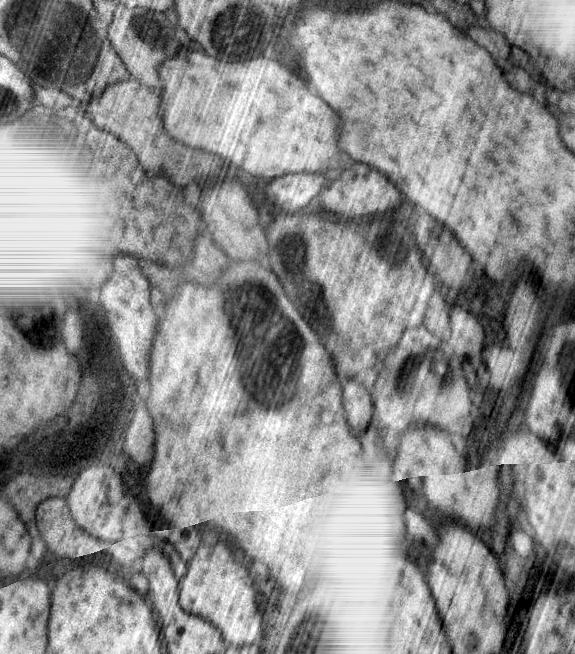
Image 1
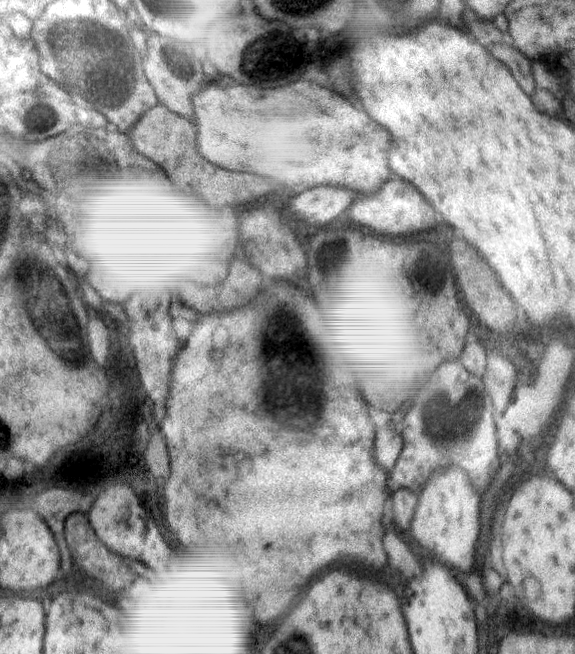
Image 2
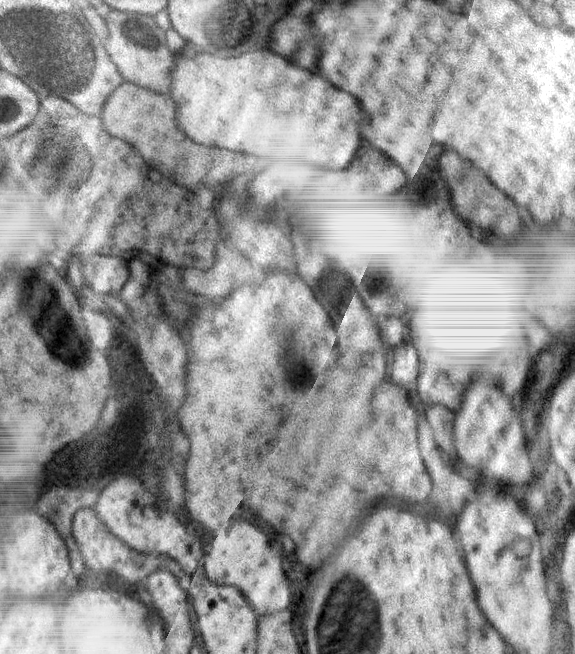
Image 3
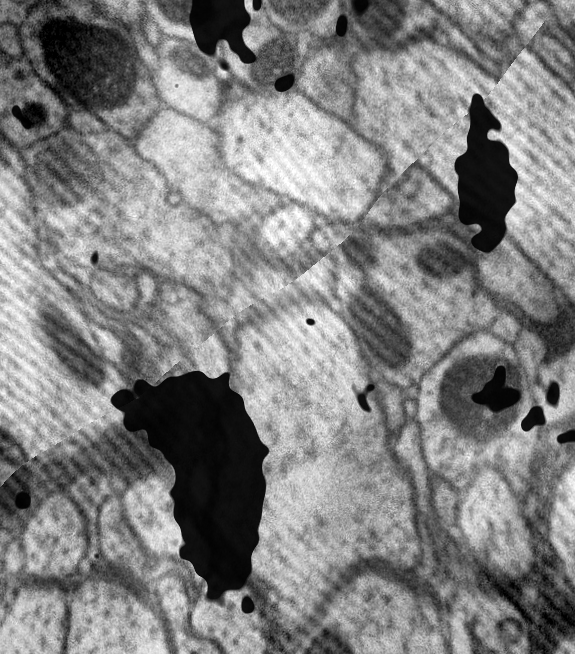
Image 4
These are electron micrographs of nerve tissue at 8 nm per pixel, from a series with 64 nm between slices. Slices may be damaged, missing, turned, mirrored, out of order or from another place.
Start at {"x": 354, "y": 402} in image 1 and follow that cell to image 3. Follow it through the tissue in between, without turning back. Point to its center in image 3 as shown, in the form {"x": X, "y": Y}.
{"x": 405, "y": 357}

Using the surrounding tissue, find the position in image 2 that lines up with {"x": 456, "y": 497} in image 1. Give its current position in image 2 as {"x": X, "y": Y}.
{"x": 435, "y": 528}

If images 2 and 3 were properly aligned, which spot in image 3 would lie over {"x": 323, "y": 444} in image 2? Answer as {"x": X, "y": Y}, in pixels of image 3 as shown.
{"x": 343, "y": 363}

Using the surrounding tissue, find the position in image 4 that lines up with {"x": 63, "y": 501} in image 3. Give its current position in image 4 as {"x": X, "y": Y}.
{"x": 95, "y": 483}

